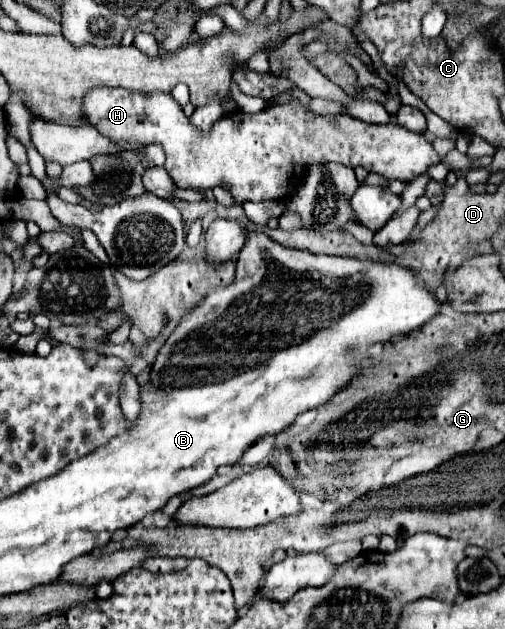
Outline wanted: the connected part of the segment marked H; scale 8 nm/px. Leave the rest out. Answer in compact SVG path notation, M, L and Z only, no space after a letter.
M96 86L86 92L82 110L86 120L120 150L144 150L150 144L160 144L166 152L166 172L178 188L206 190L222 186L232 192L236 202L252 200L280 200L294 194L298 184L298 168L324 162L340 162L344 166L364 166L368 172L376 172L386 180L410 182L412 178L428 172L430 166L440 162L438 152L432 146L432 136L410 132L394 122L390 124L366 124L348 114L326 114L314 116L300 102L290 102L284 106L268 106L256 114L246 114L236 110L226 118L220 118L210 132L200 132L182 112L182 106L172 98L172 94L142 94L136 90Z

